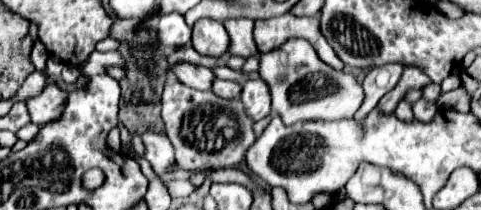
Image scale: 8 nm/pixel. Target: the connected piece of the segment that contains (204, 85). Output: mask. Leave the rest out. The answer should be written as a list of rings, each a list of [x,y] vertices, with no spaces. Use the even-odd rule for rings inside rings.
[[[188,62],[174,64],[170,70],[176,74],[176,78],[182,84],[186,84],[190,88],[196,88],[196,90],[210,90],[212,80],[214,80],[214,74],[212,74],[210,68],[188,64]]]

